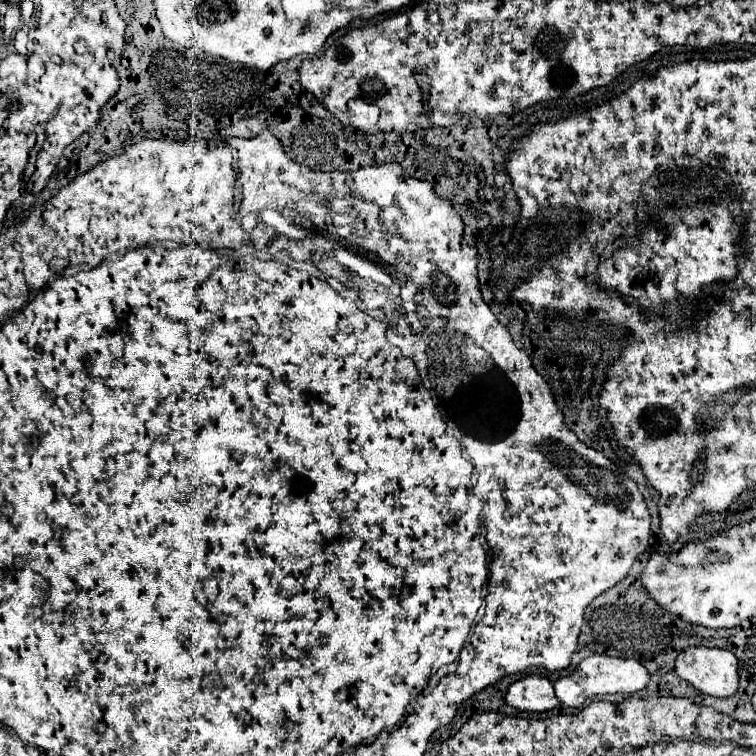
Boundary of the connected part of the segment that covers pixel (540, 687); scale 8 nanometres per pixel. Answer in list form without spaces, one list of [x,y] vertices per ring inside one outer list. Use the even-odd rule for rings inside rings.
[[[528,675],[512,683],[506,693],[506,703],[510,703],[520,711],[534,711],[534,713],[550,711],[562,705],[554,695],[550,679],[542,675]]]

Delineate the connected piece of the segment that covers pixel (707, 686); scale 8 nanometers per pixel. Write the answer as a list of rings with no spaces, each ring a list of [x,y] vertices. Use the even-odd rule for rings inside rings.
[[[688,647],[678,655],[674,671],[712,697],[732,697],[738,691],[738,659],[730,649]]]

